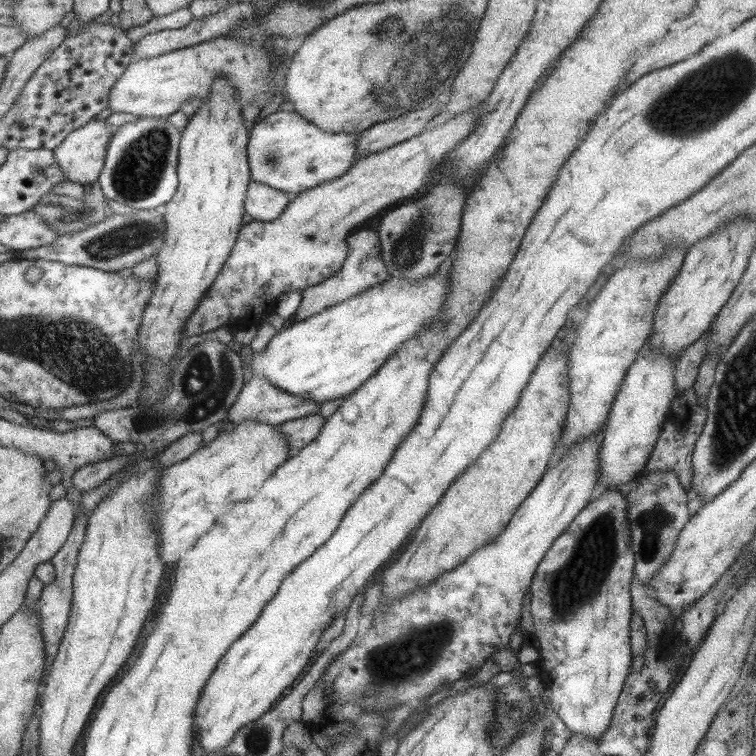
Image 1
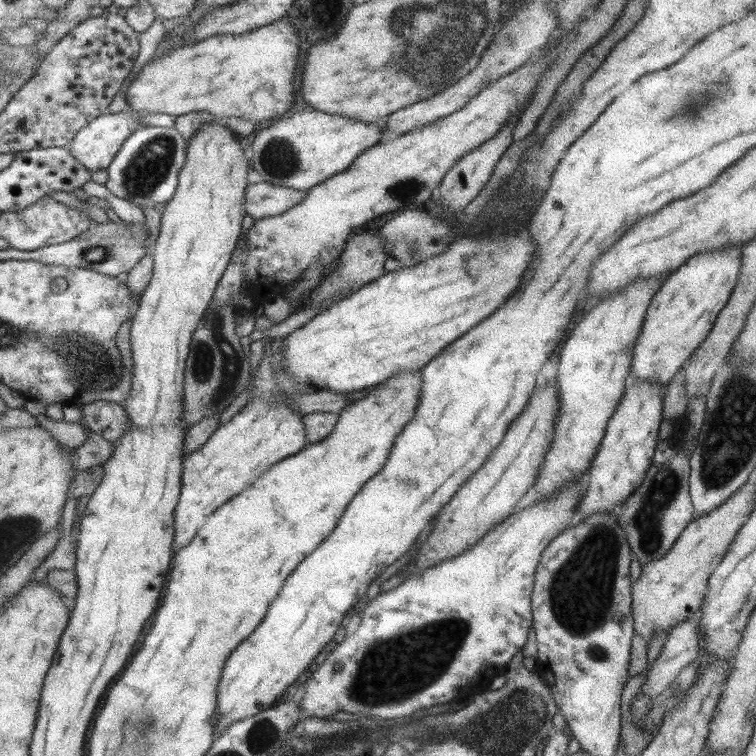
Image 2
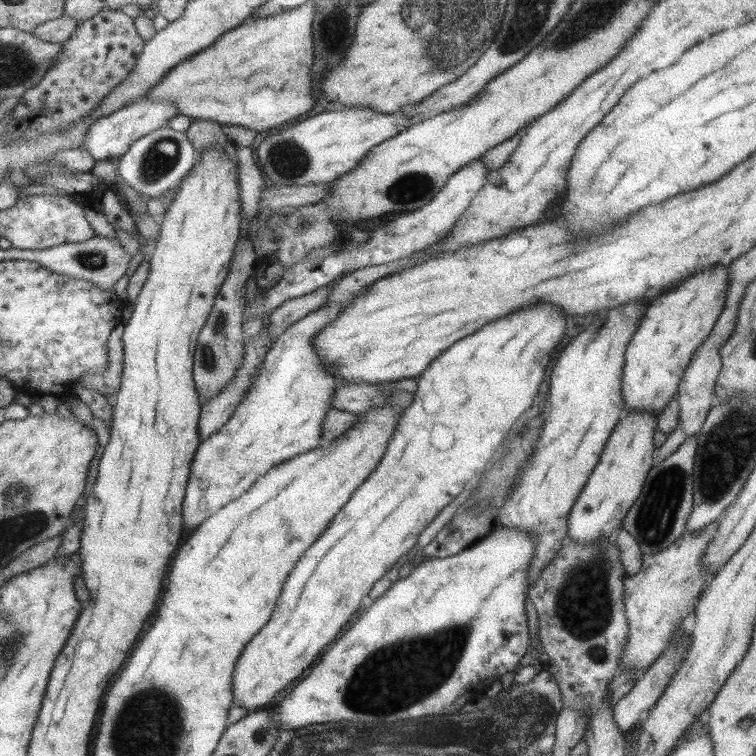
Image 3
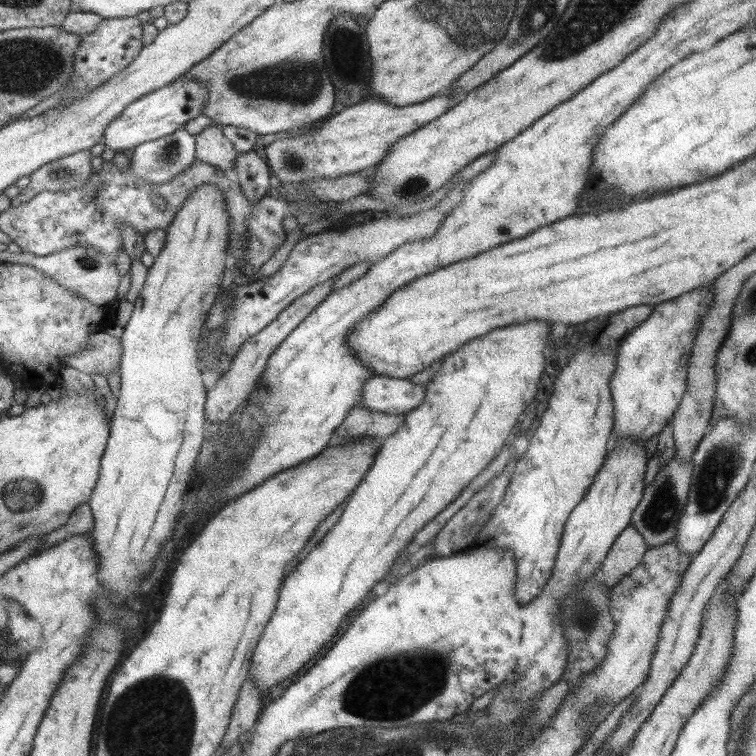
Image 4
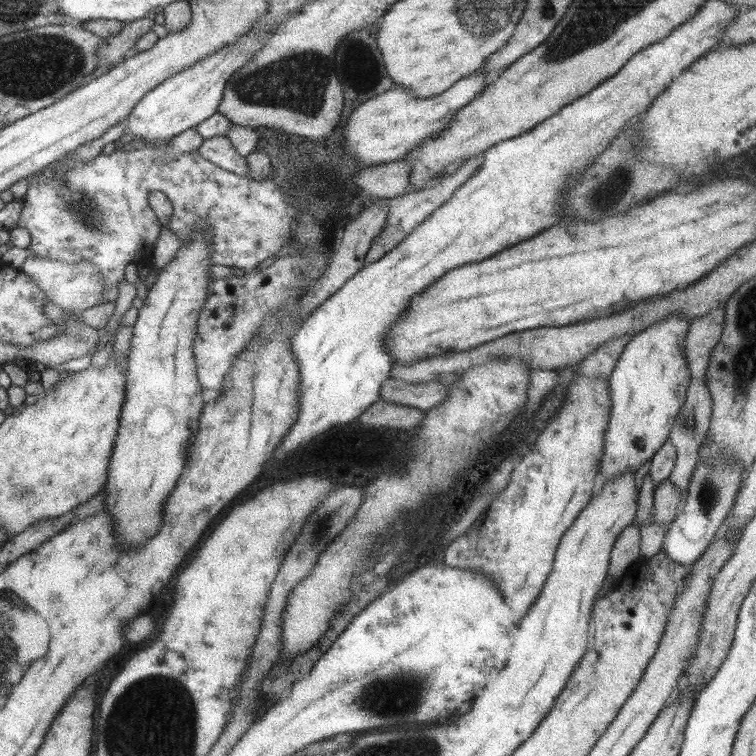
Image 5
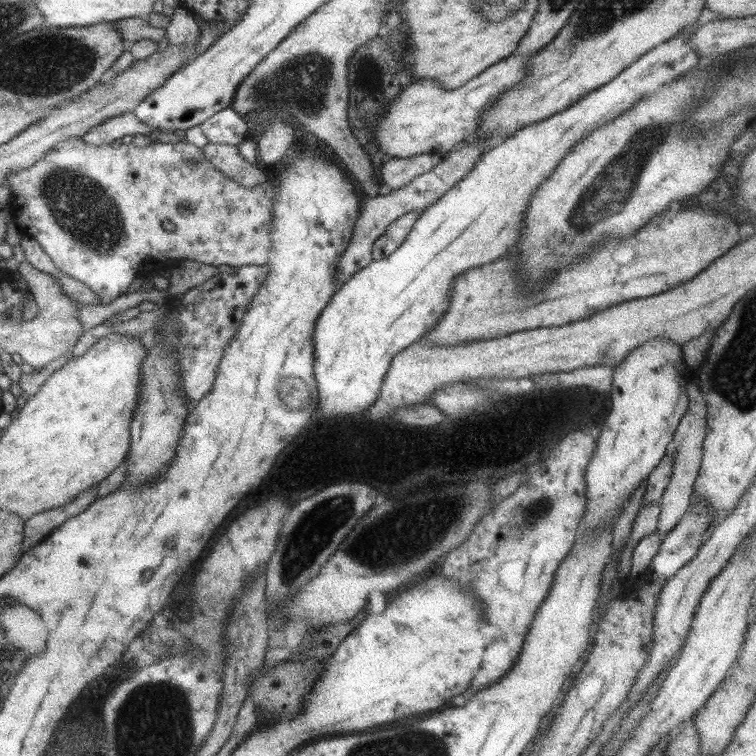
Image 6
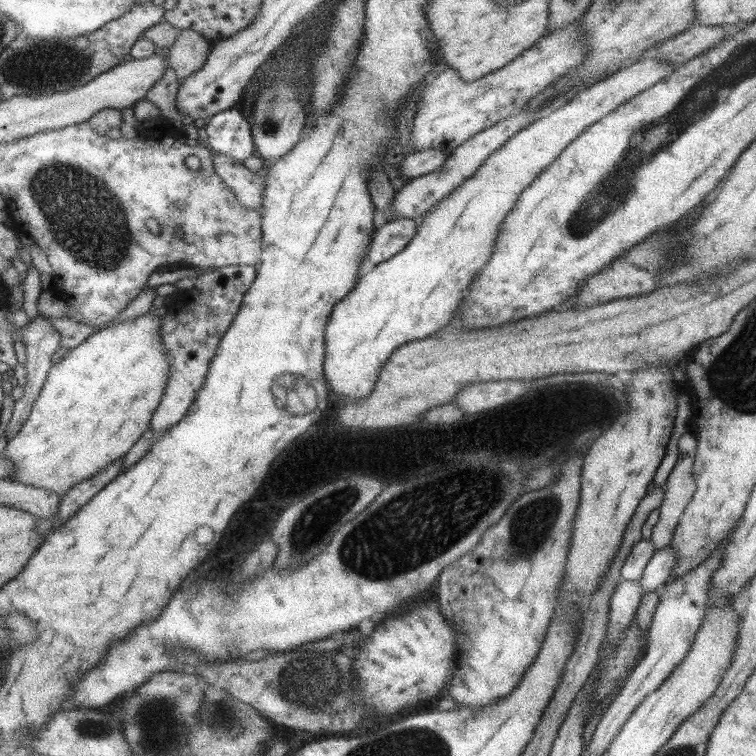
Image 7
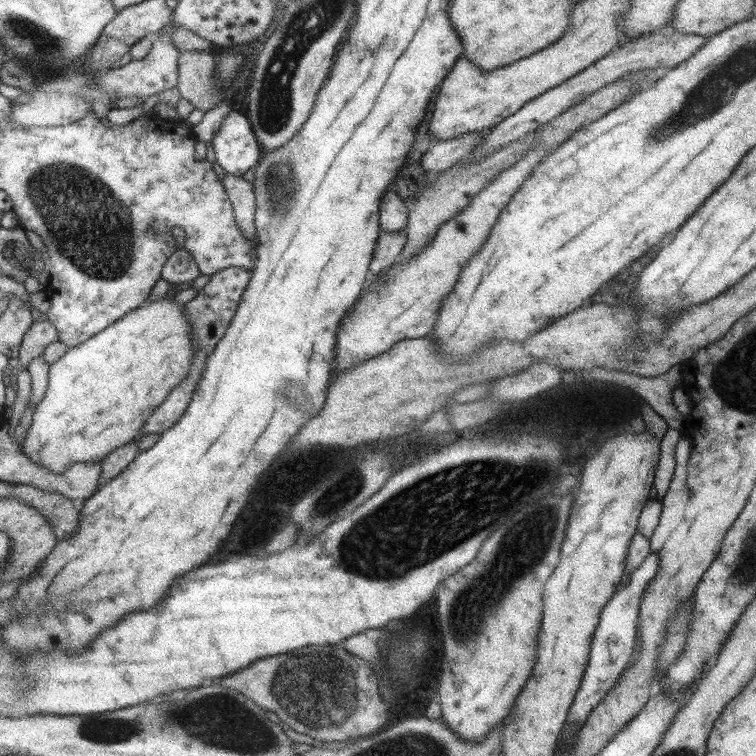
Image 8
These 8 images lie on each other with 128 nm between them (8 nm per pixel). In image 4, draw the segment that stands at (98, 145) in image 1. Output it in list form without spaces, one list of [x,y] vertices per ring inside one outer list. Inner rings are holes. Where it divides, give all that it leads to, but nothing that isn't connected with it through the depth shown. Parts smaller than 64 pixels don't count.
[[[178,79],[128,104],[122,110],[122,114],[106,126],[101,142],[106,148],[124,151],[129,148],[134,149],[142,142],[168,136],[175,130],[182,129],[188,120],[202,115],[206,100],[208,100],[206,81],[198,81],[198,79],[180,81]]]

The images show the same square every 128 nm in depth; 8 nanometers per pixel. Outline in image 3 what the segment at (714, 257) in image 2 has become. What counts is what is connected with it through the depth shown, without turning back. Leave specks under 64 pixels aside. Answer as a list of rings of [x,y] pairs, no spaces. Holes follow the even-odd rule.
[[[712,264],[708,270],[688,276],[688,280],[680,286],[648,302],[640,325],[626,349],[622,398],[628,411],[640,410],[659,415],[668,402],[679,394],[679,384],[692,356],[710,335],[724,309],[728,283],[728,266]]]

